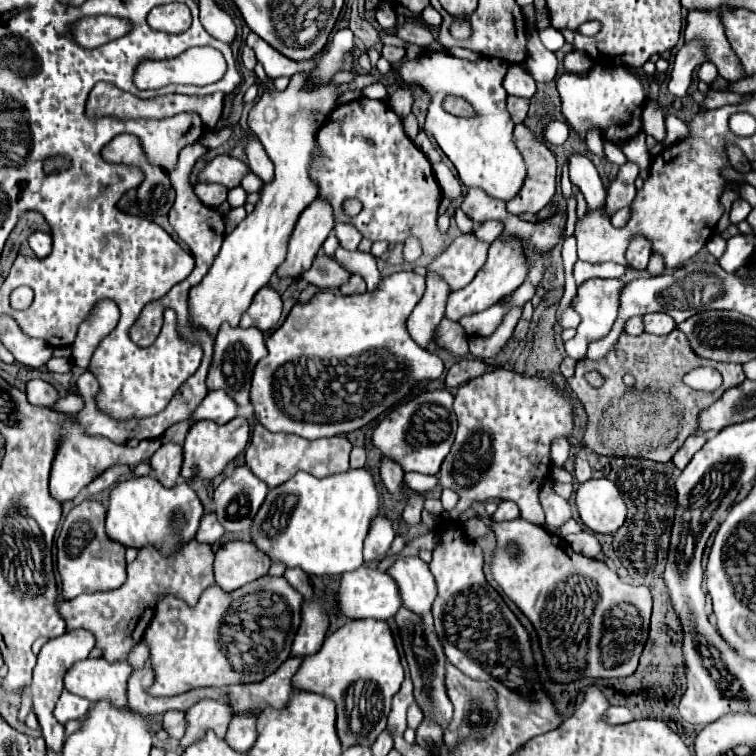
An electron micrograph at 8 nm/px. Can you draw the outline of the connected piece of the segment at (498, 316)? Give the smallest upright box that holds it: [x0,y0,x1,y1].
[459,304,507,336]

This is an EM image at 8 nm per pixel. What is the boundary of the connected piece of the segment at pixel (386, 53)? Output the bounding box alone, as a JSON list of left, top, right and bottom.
[381,46,405,64]

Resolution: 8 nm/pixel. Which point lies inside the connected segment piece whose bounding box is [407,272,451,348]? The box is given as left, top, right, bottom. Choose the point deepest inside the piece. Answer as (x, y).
(421, 325)

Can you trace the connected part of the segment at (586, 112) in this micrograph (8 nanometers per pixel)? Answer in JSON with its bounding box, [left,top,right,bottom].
[557,64,647,144]

